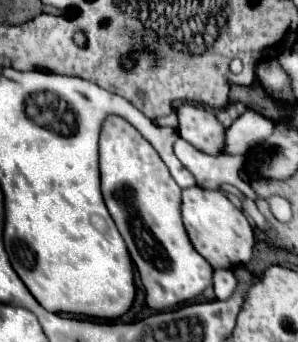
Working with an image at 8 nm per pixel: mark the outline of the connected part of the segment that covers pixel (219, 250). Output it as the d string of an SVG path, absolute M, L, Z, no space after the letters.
M196 185L190 189L184 189L182 219L194 249L214 269L230 269L236 265L244 265L252 257L252 249L254 249L252 227L246 215L240 209L236 209L220 191L206 191L206 189L198 189Z

